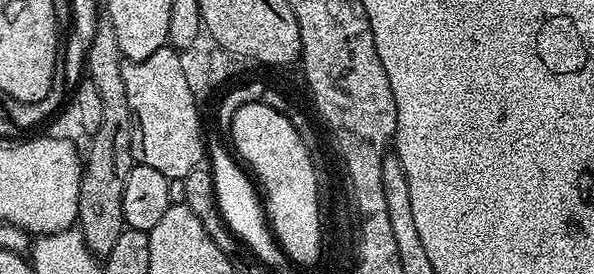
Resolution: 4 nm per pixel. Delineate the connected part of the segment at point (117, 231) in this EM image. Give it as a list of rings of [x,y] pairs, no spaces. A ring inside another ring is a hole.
[[[101,18],[96,26],[94,41],[90,41],[86,79],[94,83],[94,89],[102,101],[102,123],[98,131],[90,136],[89,143],[92,144],[82,163],[76,214],[79,233],[97,257],[106,257],[126,228],[122,213],[122,189],[126,189],[126,177],[130,177],[130,169],[134,165],[134,116],[126,97],[126,84],[122,81],[124,62],[126,60],[118,49],[118,37],[114,37],[114,25],[108,18]]]

